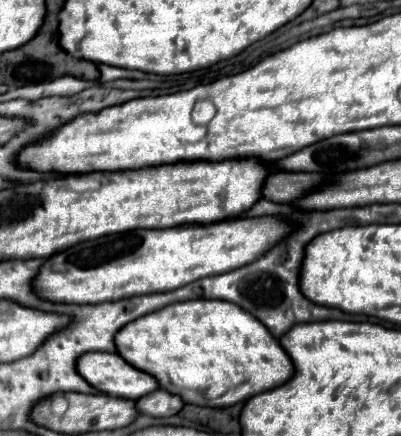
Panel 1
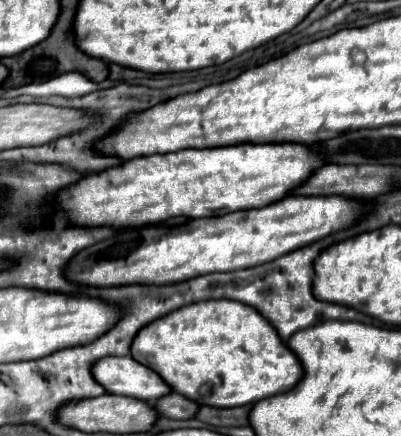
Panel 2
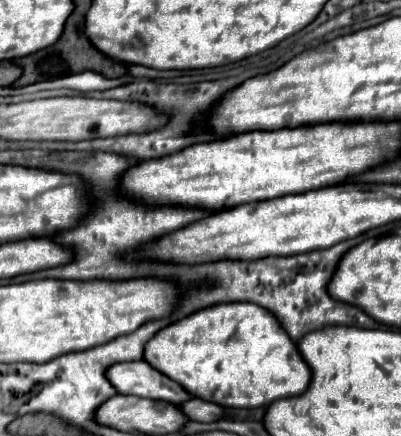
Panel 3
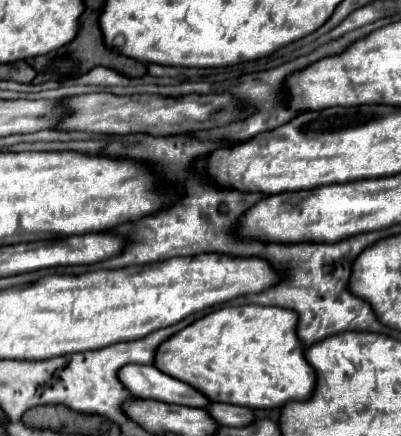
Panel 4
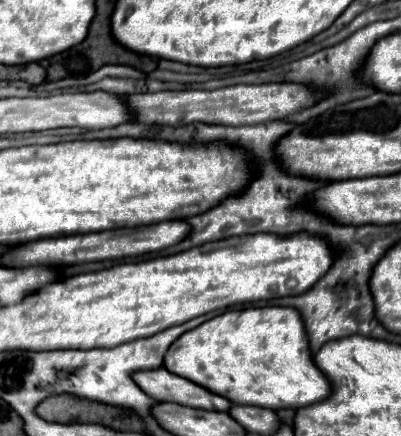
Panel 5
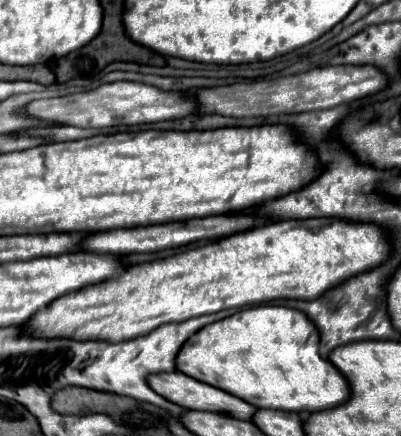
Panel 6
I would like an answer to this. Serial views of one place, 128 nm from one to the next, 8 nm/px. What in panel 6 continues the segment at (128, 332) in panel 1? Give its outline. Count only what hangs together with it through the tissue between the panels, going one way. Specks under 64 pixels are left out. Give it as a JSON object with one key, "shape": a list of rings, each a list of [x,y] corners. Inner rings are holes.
{"shape":[[[284,306],[246,308],[200,328],[182,346],[176,356],[178,372],[238,396],[256,408],[316,412],[340,406],[350,396],[346,378],[318,356],[316,326],[300,310]]]}

